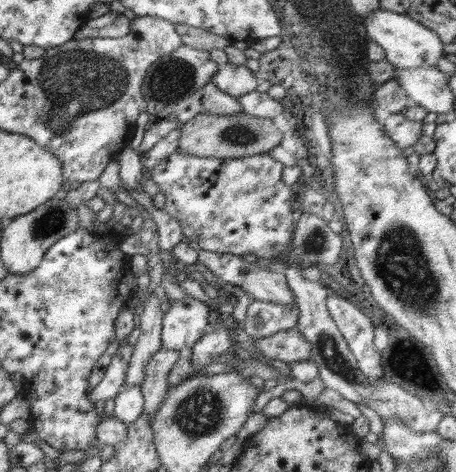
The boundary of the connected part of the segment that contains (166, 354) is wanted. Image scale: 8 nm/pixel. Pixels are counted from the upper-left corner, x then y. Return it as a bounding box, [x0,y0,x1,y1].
[140,348,179,424]

